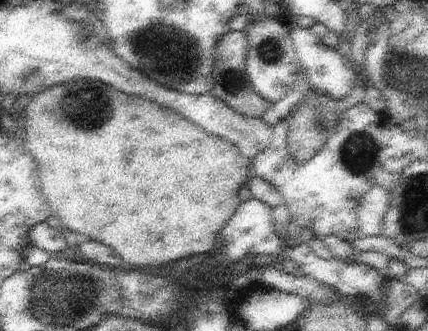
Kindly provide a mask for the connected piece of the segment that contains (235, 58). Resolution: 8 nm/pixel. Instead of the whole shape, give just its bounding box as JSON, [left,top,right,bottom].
[210,31,271,118]

